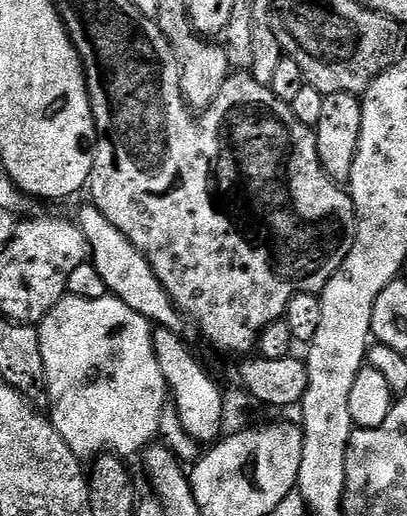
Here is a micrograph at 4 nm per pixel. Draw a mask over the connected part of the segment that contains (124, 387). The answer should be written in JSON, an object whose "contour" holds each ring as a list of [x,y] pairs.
{"contour":[[[107,295],[100,299],[80,299],[79,297],[65,296],[48,311],[48,315],[37,326],[40,339],[40,355],[44,355],[44,371],[46,372],[46,396],[48,398],[48,416],[50,421],[60,431],[60,439],[72,447],[72,451],[80,459],[97,458],[99,455],[117,455],[123,459],[141,454],[146,446],[155,440],[158,428],[162,425],[162,412],[168,409],[168,390],[164,371],[160,371],[160,363],[156,363],[156,351],[154,350],[154,329],[151,322],[144,315],[132,311],[128,303],[124,303],[119,297]]]}

